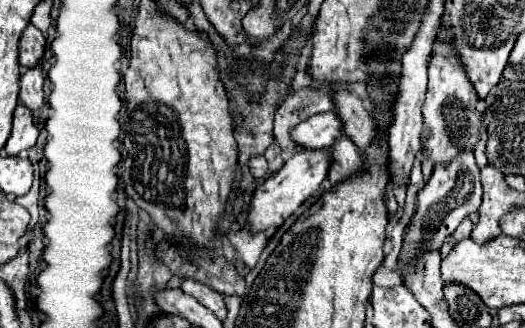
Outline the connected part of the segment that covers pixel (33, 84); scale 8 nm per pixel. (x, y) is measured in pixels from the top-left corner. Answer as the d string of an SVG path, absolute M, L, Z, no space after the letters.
M41 64L23 72L19 98L23 100L23 104L29 110L37 110L37 108L43 106L45 94L43 94L43 72L41 72Z

